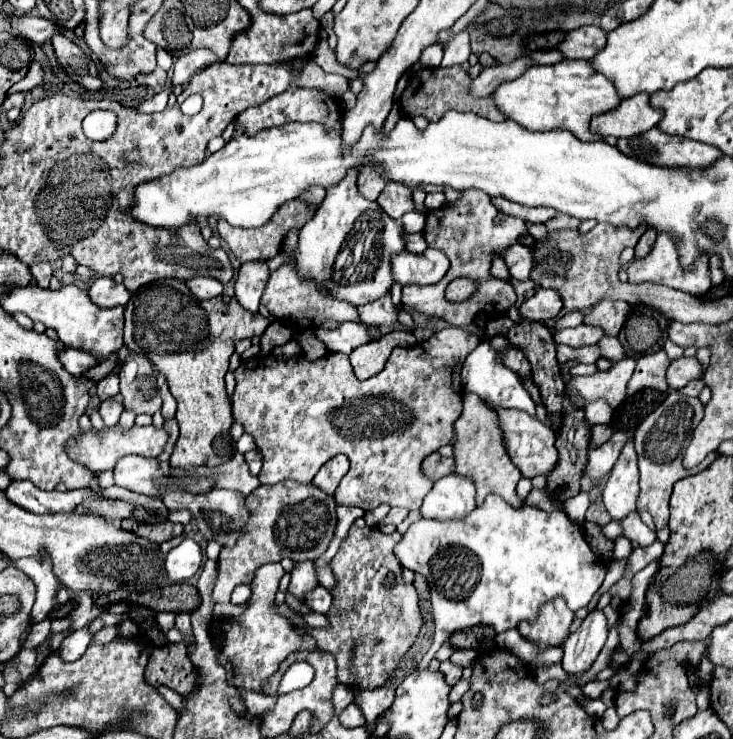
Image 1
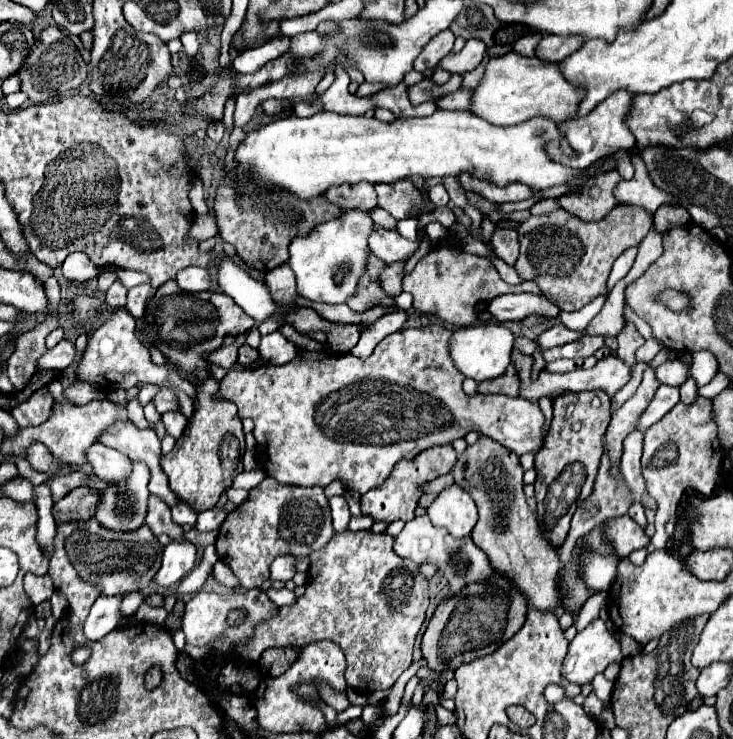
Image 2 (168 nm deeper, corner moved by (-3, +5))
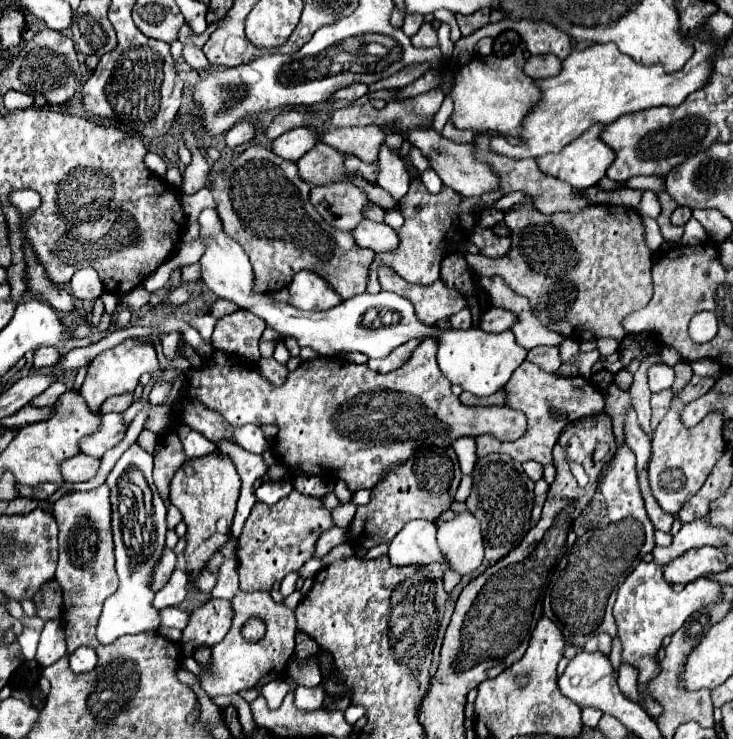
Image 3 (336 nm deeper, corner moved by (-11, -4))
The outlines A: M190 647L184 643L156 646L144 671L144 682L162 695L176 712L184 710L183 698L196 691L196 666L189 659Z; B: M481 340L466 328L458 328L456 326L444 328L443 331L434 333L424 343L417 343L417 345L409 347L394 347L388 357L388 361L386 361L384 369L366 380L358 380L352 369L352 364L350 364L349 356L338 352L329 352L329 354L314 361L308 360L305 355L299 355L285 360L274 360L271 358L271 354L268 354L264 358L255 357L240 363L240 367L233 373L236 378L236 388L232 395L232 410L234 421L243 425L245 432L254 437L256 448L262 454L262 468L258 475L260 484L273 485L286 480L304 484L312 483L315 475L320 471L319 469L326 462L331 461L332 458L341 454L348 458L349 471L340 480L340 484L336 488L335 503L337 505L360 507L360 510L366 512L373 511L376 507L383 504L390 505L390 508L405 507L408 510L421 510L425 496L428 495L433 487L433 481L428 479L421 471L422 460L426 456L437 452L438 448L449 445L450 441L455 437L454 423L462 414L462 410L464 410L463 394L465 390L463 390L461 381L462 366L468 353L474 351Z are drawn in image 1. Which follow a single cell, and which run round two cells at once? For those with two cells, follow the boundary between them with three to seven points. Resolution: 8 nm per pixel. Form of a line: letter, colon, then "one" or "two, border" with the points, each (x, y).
A: two, border (155, 687), (158, 684), (169, 686), (183, 697)
B: one

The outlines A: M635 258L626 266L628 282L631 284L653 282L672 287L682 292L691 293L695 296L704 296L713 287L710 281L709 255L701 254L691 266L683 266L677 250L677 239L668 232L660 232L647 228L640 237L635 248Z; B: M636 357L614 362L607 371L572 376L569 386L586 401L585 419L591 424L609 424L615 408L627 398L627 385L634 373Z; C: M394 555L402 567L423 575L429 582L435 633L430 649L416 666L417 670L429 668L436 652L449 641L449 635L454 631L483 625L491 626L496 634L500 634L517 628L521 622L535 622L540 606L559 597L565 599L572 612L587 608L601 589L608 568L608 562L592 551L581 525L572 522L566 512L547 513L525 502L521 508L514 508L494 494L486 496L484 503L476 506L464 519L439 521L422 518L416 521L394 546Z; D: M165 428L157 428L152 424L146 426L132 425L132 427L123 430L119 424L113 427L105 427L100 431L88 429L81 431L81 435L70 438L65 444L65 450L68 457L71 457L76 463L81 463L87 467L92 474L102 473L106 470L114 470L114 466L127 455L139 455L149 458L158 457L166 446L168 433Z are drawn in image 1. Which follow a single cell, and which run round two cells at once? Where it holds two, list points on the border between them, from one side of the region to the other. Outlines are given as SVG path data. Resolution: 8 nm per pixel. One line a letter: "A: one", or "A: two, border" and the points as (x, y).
A: two, border (657, 233), (651, 249), (643, 257), (634, 258)
B: two, border (586, 402), (593, 399), (602, 399), (613, 409)
C: one
D: one

